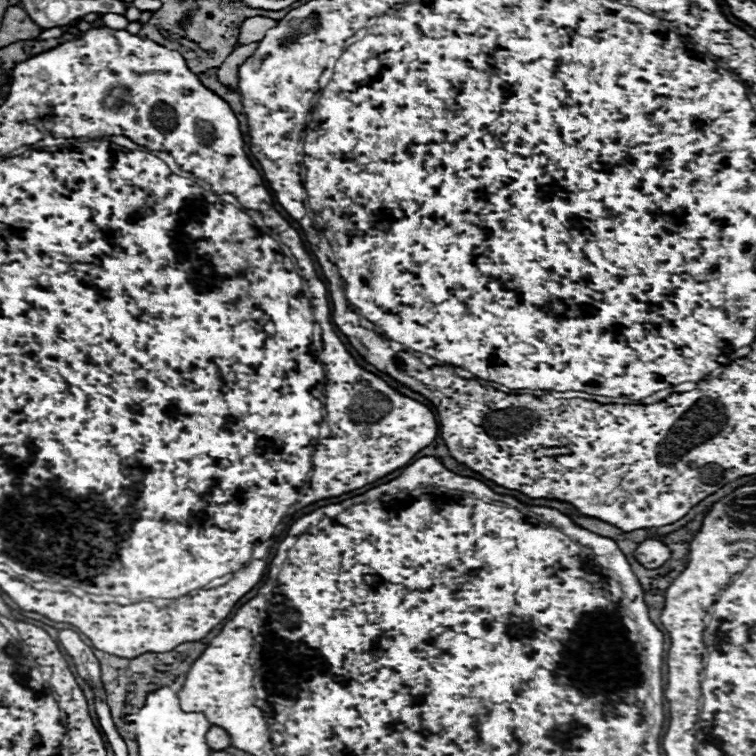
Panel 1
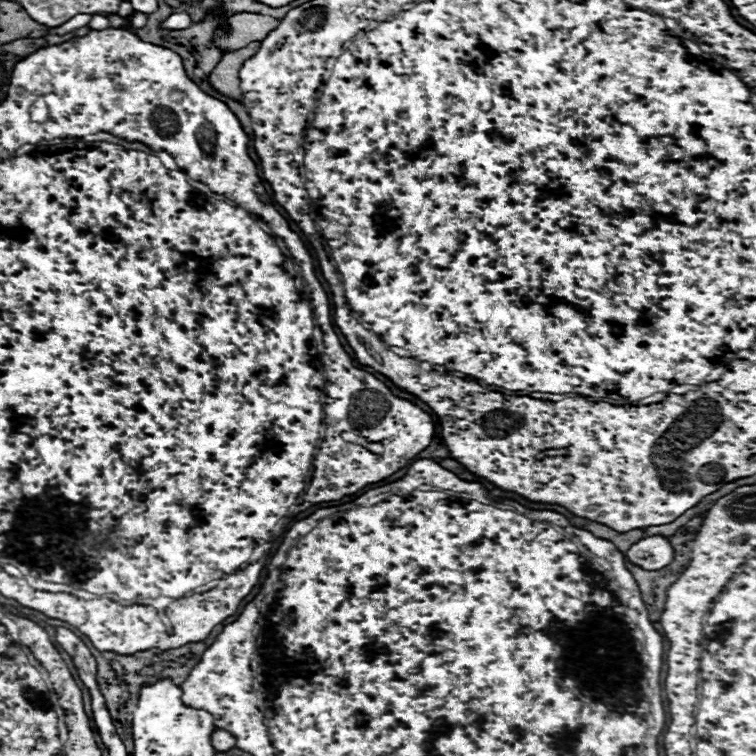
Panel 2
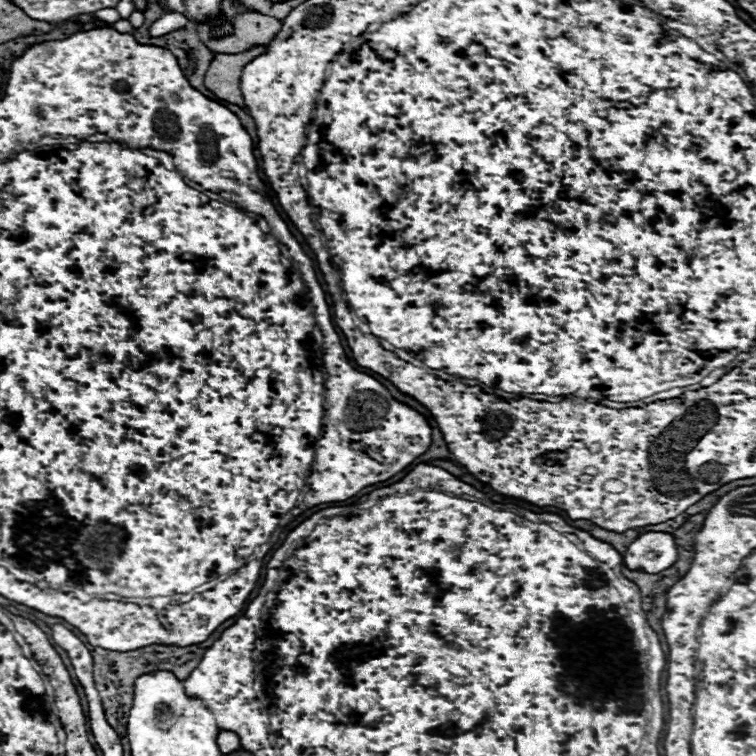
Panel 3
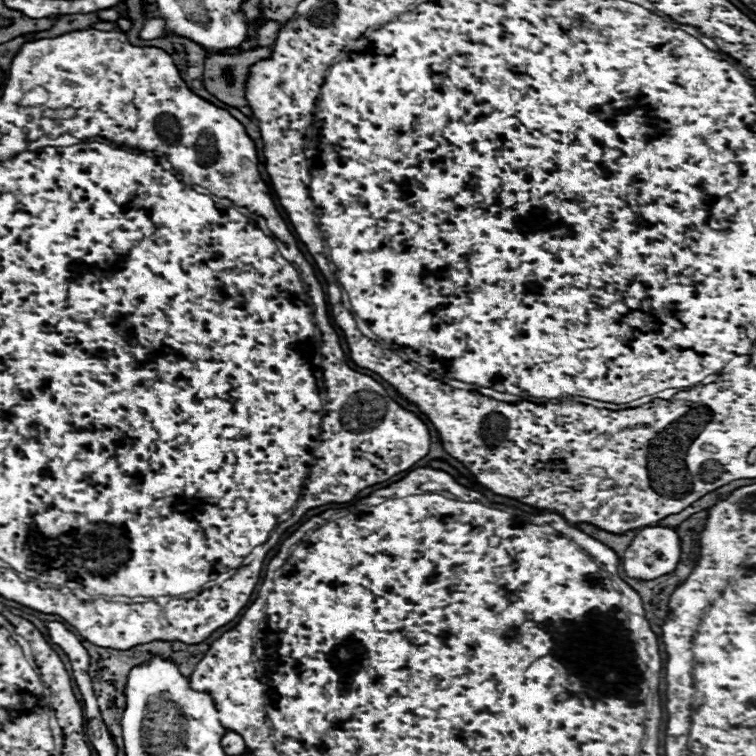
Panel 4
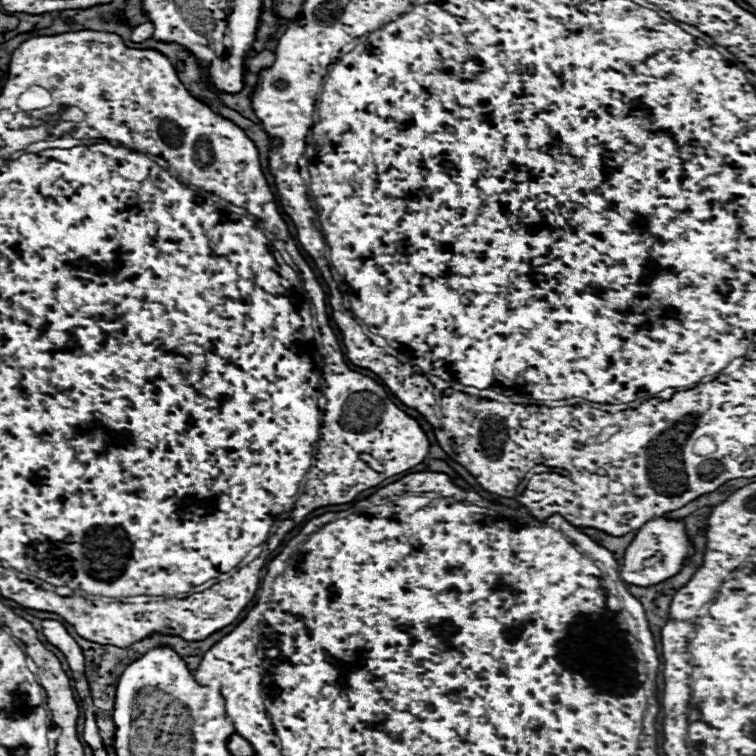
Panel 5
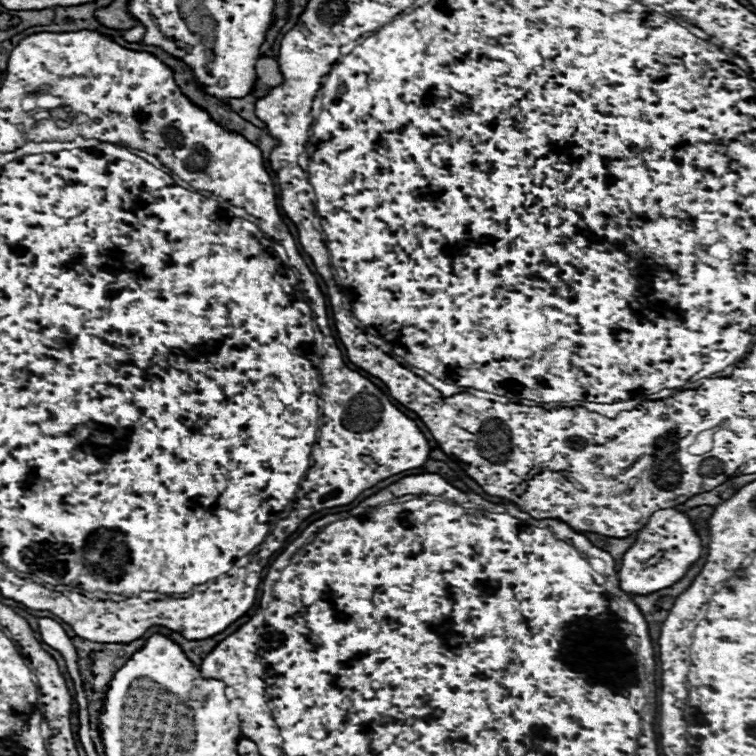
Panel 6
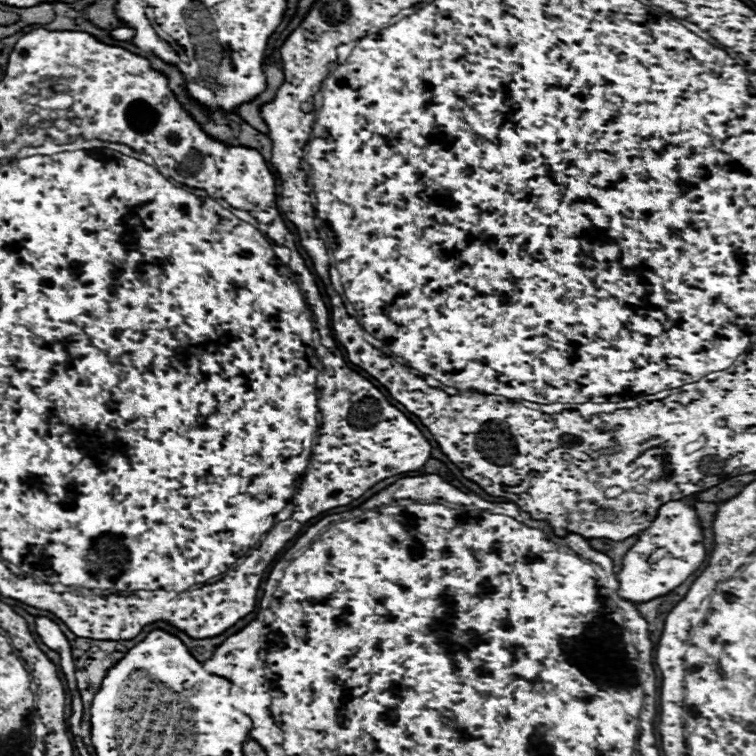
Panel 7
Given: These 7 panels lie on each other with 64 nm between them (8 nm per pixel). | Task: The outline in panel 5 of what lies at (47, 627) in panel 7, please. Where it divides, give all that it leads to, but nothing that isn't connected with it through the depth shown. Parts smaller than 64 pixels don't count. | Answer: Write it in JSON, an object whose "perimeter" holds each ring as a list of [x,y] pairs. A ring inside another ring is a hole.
{"perimeter":[[[42,620],[42,634],[46,636],[46,640],[50,644],[54,644],[68,658],[68,666],[72,670],[72,678],[76,682],[78,696],[80,696],[80,700],[84,700],[84,692],[88,690],[88,684],[86,684],[86,678],[84,678],[86,666],[84,666],[84,652],[82,652],[82,648],[68,634],[64,624],[58,622],[58,620]]]}

